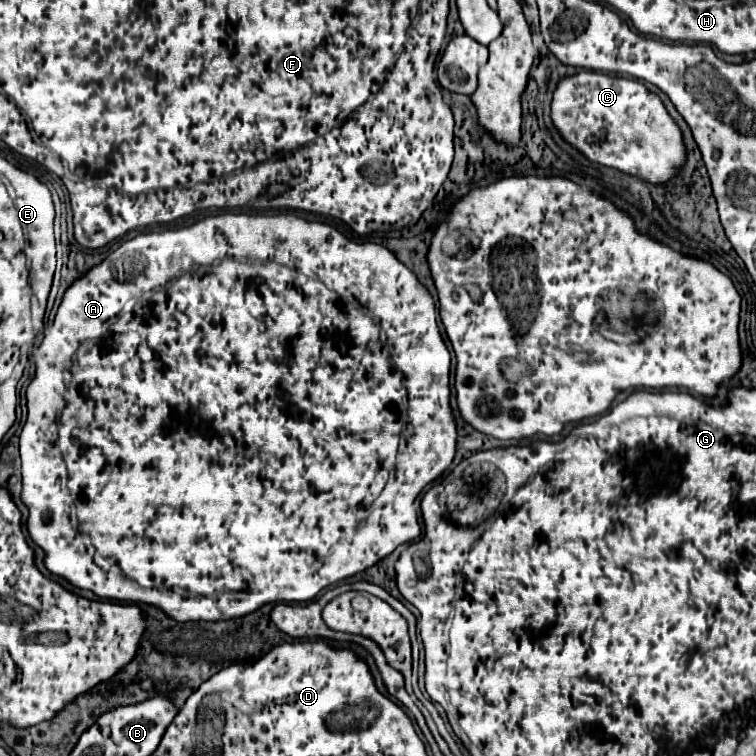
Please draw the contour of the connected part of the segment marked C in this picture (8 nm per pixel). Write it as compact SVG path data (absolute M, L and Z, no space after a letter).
M582 70L582 73L576 73L572 77L564 77L554 91L552 121L562 137L580 153L584 153L590 161L620 169L630 175L638 175L640 179L650 183L666 183L674 177L676 169L680 169L686 159L682 133L674 119L666 113L660 97L650 93L640 81L630 77L589 70Z

